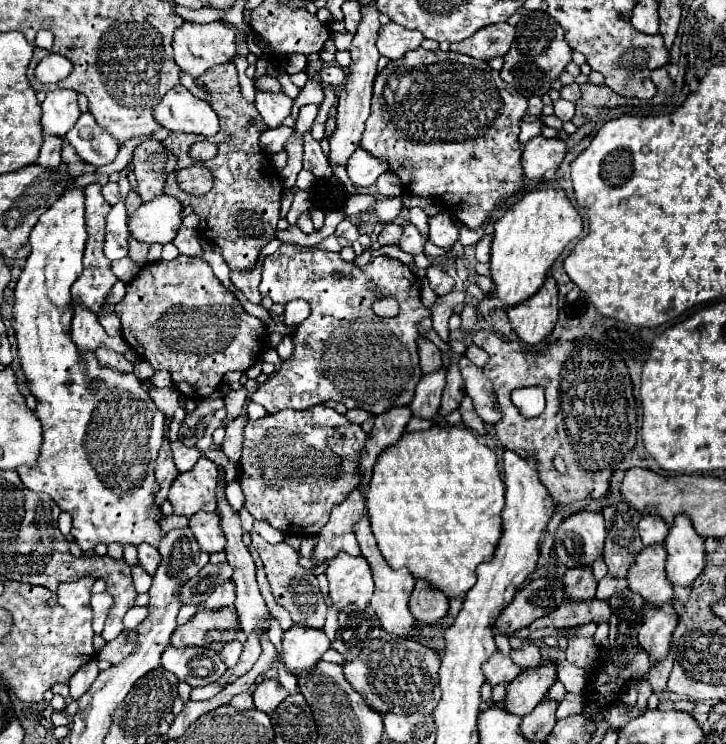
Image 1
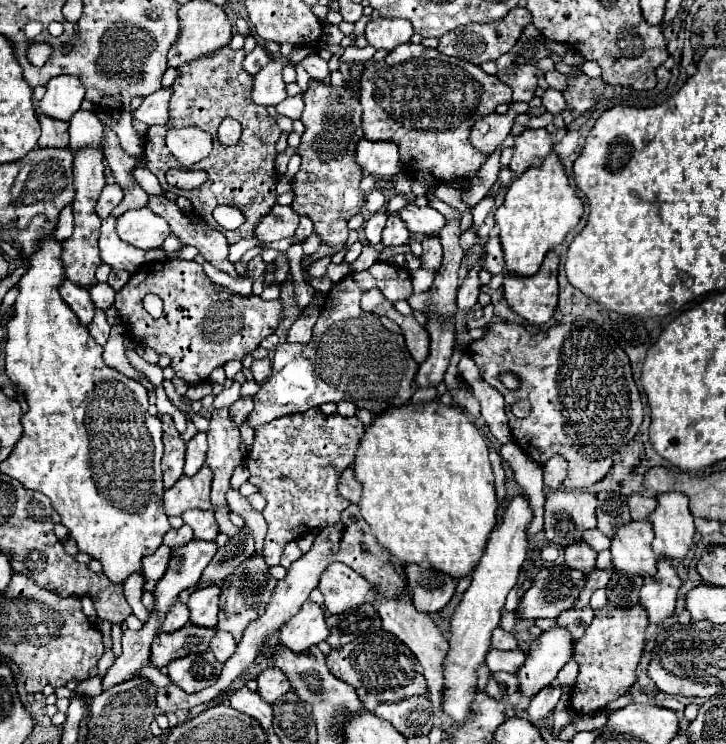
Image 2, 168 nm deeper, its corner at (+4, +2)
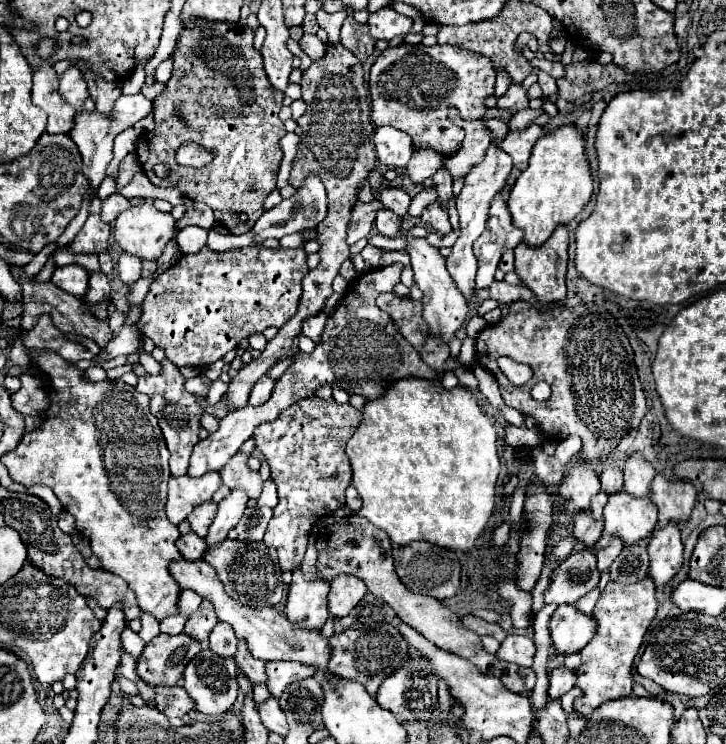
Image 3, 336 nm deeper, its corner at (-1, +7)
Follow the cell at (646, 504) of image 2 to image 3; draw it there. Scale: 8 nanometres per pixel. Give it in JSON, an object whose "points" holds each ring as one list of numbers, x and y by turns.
{"points":[[633,453,625,459,625,485,623,489,627,493,631,493,633,497,647,497,651,495,649,491,649,483,655,477,655,467,641,455,641,453]]}

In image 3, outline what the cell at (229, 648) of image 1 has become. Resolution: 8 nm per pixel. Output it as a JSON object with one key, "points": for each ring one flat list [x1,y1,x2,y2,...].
{"points":[[217,623,209,635,209,649,219,657,233,657,237,651,237,637,231,625]]}

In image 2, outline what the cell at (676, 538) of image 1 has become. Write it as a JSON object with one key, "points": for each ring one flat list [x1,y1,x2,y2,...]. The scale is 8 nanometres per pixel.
{"points":[[668,492,668,494,658,494,656,500,658,500,658,508,650,514,650,522,656,534,652,542,652,550,658,558,668,558,674,564,680,564,690,552,692,538,694,538,694,518,688,510,688,498,678,492]]}

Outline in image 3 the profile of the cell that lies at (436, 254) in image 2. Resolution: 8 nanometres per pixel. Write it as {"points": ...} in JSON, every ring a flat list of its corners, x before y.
{"points":[[435,201,435,203,431,203,431,205,425,207,425,211,423,211,423,215,421,215,421,221,423,221,423,225,427,225,429,229,435,229,437,233,447,235,447,233,451,231,449,215,447,215,447,211,439,205,439,201]]}

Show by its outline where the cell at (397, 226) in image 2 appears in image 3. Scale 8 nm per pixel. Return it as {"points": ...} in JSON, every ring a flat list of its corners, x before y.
{"points":[[379,209,375,217,375,227,385,237,397,237,401,231,401,217,395,217,389,209]]}

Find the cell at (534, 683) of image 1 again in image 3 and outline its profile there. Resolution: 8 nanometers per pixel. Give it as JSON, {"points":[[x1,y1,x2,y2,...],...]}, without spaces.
{"points":[[561,605,553,613,549,629,559,653,577,653,595,635,595,617,581,613,575,605]]}

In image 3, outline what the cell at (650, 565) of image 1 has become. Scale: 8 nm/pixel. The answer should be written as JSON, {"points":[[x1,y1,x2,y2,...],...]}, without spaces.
{"points":[[623,489,619,493,609,495,609,501,603,509,603,517,605,517,605,533,617,535,625,545,635,545,639,539,649,537,657,525,655,503,649,497,629,497,629,493]]}

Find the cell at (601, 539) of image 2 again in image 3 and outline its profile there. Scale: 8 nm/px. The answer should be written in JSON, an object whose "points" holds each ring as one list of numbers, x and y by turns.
{"points":[[599,489,599,493,591,499,591,513,595,519,603,519,603,507,607,503,607,493,603,489]]}

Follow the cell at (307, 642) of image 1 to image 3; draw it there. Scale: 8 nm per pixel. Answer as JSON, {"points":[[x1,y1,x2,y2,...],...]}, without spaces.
{"points":[[297,567,293,571,293,581,291,581,287,605,285,605,285,613,289,621,297,623,299,627,321,629,329,617,327,595,329,595,327,579,319,577,319,579,307,581,301,573,301,567]]}

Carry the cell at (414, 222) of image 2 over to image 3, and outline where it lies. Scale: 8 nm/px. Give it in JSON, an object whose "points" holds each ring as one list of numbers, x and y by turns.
{"points":[[377,187,377,191,373,193,373,197,377,201,381,201,381,205,385,209,395,211,399,217,405,217,407,215,411,197,403,189,397,189,397,187]]}

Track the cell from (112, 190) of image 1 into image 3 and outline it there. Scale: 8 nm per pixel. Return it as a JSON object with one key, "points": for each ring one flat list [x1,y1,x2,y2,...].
{"points":[[113,193,111,197,107,197,107,199,103,201,103,207,101,207,101,221,113,223,113,221,117,219,117,215,119,215,121,211,129,209,129,207,131,207,131,205,129,205,129,199,125,199,125,197]]}

